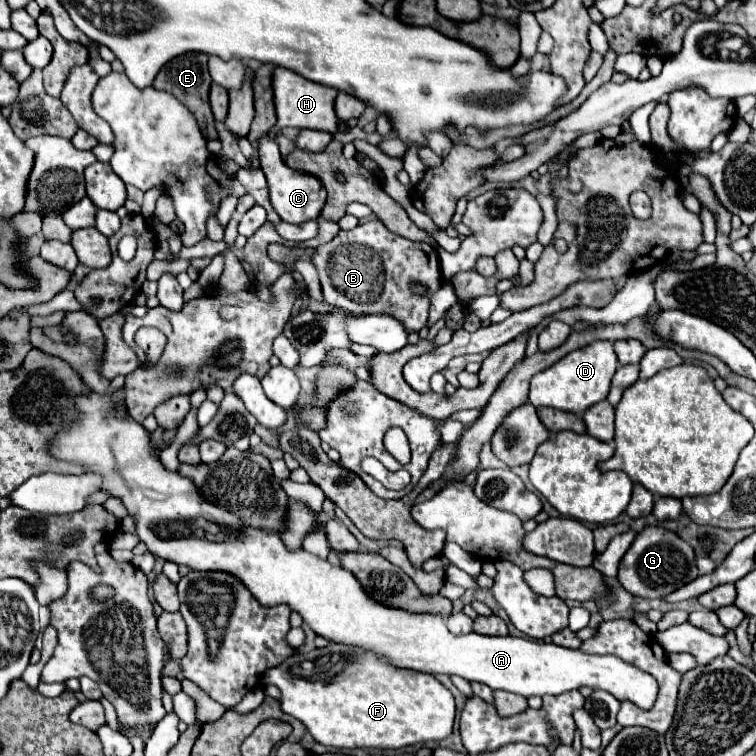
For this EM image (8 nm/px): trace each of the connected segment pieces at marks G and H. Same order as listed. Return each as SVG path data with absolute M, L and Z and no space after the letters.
M656 525L644 527L636 535L632 547L626 551L618 567L620 585L628 593L646 597L646 599L666 597L668 593L694 581L696 577L698 577L698 569L696 569L696 557L694 557L692 547L688 547L688 543L684 543L684 539L680 539L676 533L664 527L656 527Z
M278 67L274 71L274 103L276 103L276 115L278 115L278 127L296 127L296 129L318 129L326 131L330 135L336 135L340 129L342 119L338 119L334 111L334 99L338 91L332 87L318 85L314 81L304 79L302 75Z

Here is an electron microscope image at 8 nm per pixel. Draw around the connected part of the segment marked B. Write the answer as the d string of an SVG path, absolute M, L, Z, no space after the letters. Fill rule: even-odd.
M380 221L340 231L330 243L320 245L310 261L318 271L326 303L356 315L392 315L394 319L400 319L410 333L420 331L426 325L428 299L438 291L442 277L438 253L432 245L404 239L388 231ZM414 281L426 285L428 293L422 297L414 295L410 289L410 283Z

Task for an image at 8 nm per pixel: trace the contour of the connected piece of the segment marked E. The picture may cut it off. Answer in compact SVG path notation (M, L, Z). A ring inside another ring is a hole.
M184 53L184 55L174 57L156 75L156 89L172 93L182 105L186 105L194 113L204 137L214 139L216 137L216 127L214 127L214 117L212 117L210 101L208 101L212 79L210 79L206 63L208 63L208 55L204 55L204 53Z

